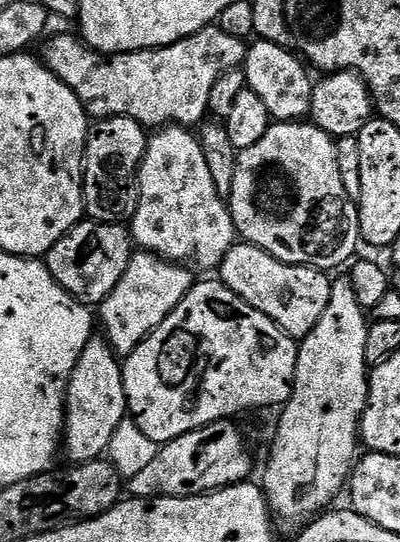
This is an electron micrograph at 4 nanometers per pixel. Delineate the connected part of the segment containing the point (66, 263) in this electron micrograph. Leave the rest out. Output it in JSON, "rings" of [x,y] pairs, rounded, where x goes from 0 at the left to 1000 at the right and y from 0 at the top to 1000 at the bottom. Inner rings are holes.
{"rings":[[[208,408],[188,415],[173,434],[150,437],[150,445],[140,445],[140,452],[130,452],[130,459],[115,465],[110,472],[110,483],[120,498],[130,504],[130,511],[140,511],[145,524],[173,544],[185,546],[198,559],[250,563],[273,548],[280,533],[290,533],[300,511],[310,511],[310,496],[320,496],[325,472],[335,469],[338,461],[340,456],[330,446],[328,428],[308,413]]]}

